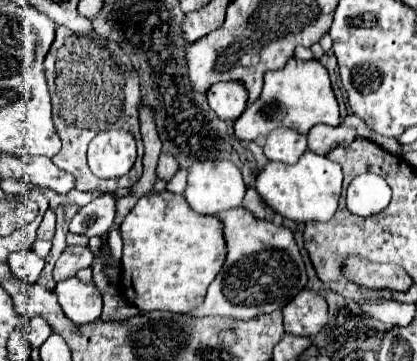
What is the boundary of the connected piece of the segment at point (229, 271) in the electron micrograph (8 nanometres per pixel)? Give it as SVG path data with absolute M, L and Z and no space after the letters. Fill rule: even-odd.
M233 208L217 216L225 226L229 254L219 276L209 286L205 302L197 310L189 312L189 316L227 316L251 320L257 314L281 310L307 284L305 264L295 244L293 232L285 226L275 226L269 220L259 220L245 208Z

